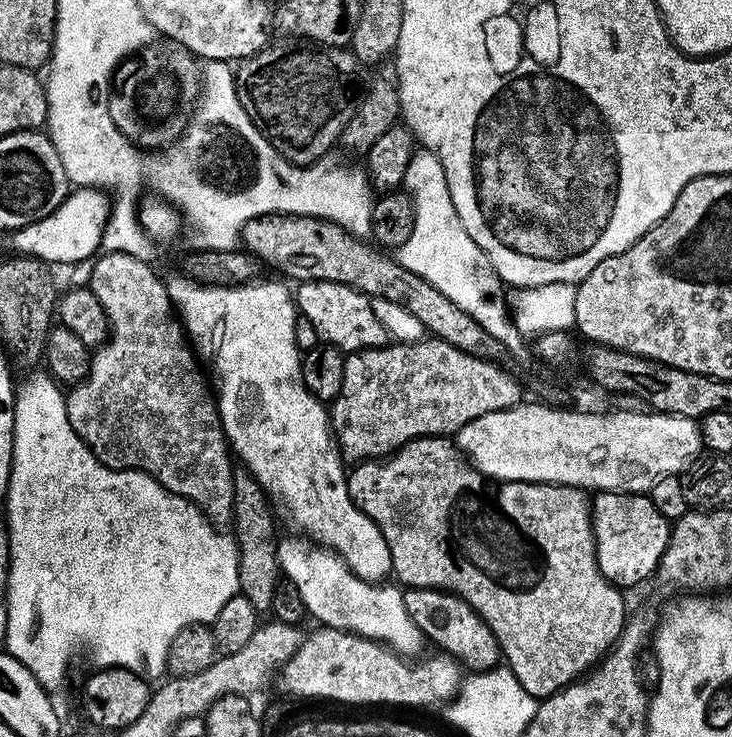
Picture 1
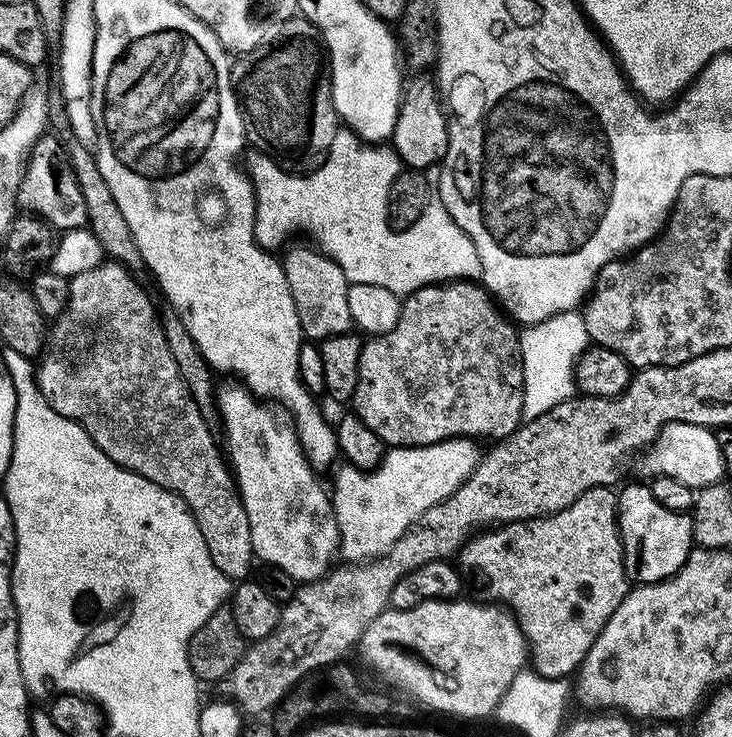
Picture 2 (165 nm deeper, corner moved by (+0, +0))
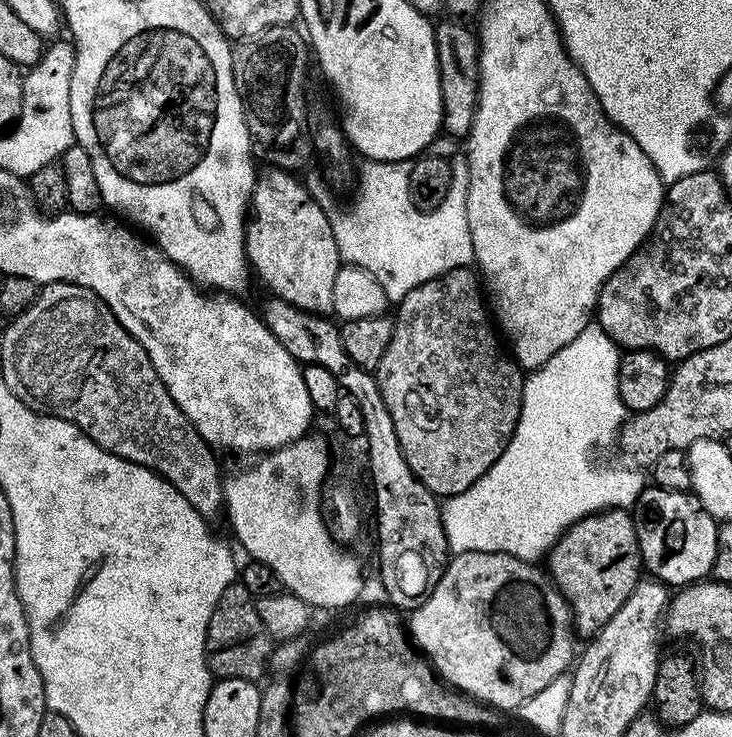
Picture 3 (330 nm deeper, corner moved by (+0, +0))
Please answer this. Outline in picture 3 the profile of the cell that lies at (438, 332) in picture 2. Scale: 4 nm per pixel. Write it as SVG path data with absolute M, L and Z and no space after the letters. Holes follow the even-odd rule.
M471 267L453 268L452 271L444 272L430 282L422 282L422 286L414 286L414 290L410 290L410 294L403 296L395 308L390 344L386 346L386 354L382 354L382 362L378 362L378 366L374 369L376 385L386 410L390 412L390 419L394 422L394 431L398 434L398 442L402 454L406 458L406 466L410 466L410 470L414 470L418 482L422 482L422 486L429 488L436 497L457 496L470 486L474 486L474 482L478 482L478 478L482 478L482 474L486 474L490 470L490 466L494 466L494 462L498 462L498 458L506 450L520 417L520 399L524 393L525 373L505 349L504 352L500 349L501 337L490 319L481 281Z

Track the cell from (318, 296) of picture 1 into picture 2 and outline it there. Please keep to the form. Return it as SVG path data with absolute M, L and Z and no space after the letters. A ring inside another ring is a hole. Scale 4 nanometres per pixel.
M289 247L283 253L285 256L282 256L282 263L286 286L290 286L290 298L294 298L294 306L298 310L300 331L309 341L319 342L353 327L350 306L346 303L349 282L346 274L342 274L342 266L338 266L338 262L334 262L315 247L307 247Z

